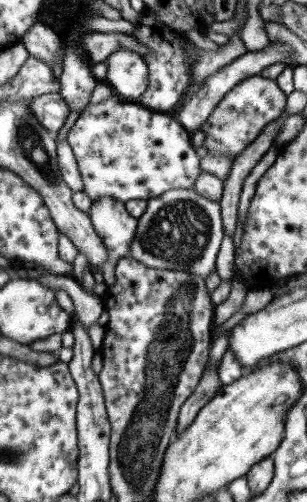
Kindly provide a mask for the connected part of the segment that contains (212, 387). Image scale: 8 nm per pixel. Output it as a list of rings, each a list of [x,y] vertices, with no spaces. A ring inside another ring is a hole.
[[[207,362],[197,386],[195,386],[193,392],[187,397],[187,400],[179,409],[174,434],[177,434],[179,430],[185,430],[185,426],[191,424],[191,420],[195,418],[197,411],[213,397],[217,389],[221,388],[217,368],[217,365]]]

